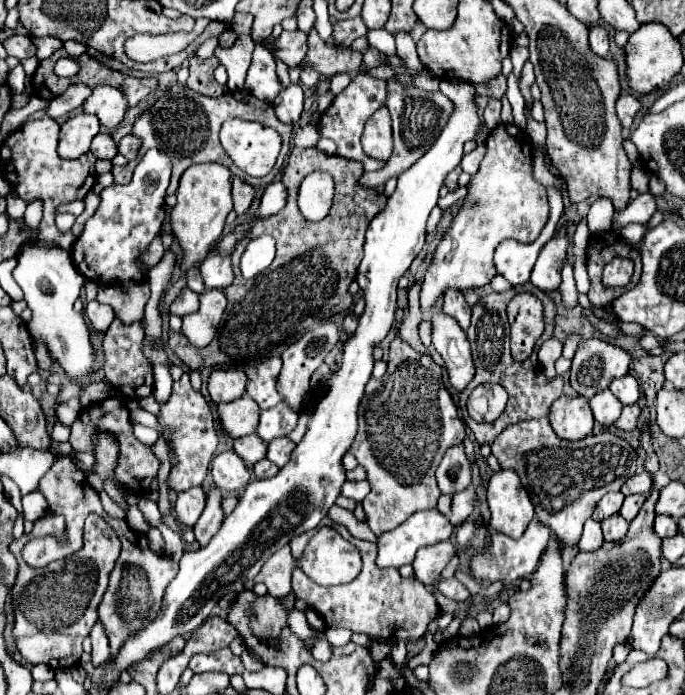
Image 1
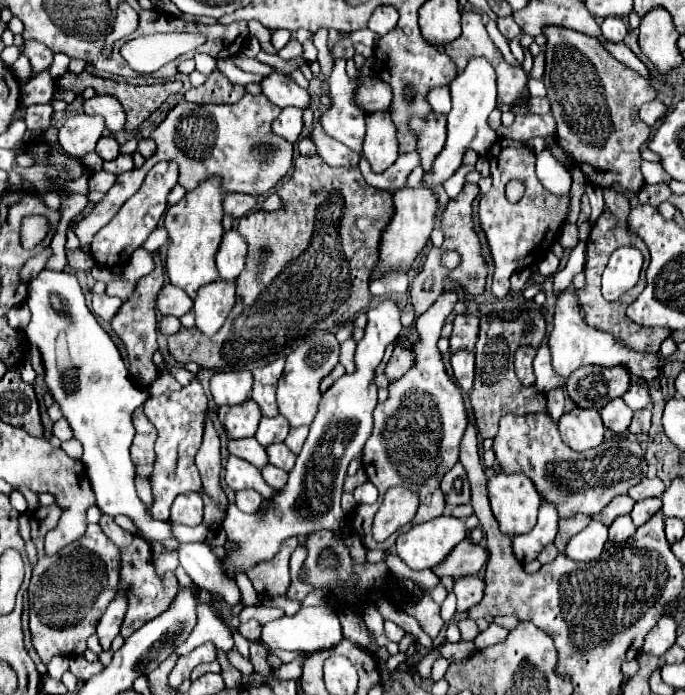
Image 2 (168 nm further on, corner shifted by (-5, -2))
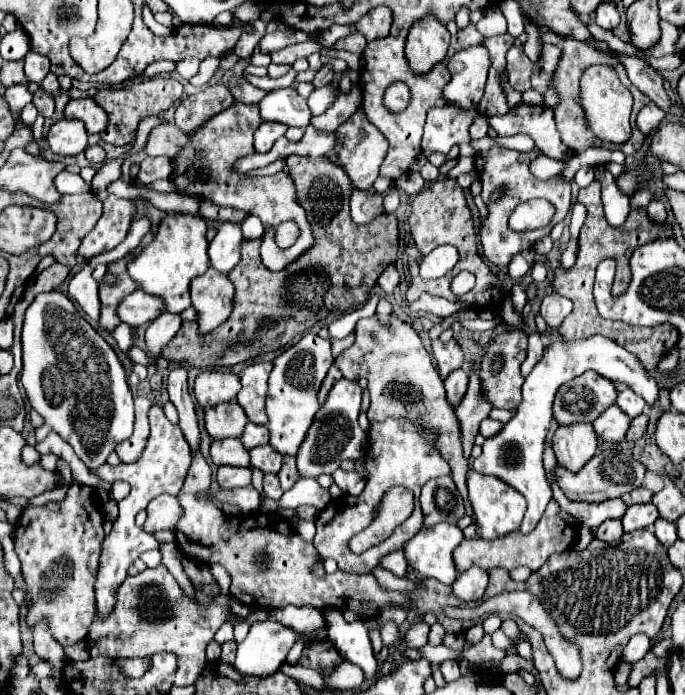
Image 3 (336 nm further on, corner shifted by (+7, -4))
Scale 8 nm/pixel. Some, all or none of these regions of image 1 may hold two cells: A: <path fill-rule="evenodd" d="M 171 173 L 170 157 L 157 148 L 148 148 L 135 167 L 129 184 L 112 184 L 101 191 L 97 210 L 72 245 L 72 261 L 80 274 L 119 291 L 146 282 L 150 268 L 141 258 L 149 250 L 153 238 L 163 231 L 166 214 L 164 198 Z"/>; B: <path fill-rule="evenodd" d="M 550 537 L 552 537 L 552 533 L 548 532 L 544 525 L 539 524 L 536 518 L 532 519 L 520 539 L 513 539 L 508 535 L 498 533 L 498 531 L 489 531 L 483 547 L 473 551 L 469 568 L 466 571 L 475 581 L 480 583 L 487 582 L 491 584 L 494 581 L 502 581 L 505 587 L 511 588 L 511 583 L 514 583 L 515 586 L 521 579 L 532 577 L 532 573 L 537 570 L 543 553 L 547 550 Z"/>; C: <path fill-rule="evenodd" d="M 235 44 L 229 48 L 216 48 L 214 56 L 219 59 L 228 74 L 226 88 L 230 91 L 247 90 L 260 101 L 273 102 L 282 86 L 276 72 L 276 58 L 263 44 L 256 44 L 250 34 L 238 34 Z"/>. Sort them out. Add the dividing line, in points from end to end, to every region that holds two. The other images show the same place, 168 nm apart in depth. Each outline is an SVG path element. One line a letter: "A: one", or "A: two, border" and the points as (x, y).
A: one
B: one
C: two, border (256, 44), (245, 73), (244, 89)

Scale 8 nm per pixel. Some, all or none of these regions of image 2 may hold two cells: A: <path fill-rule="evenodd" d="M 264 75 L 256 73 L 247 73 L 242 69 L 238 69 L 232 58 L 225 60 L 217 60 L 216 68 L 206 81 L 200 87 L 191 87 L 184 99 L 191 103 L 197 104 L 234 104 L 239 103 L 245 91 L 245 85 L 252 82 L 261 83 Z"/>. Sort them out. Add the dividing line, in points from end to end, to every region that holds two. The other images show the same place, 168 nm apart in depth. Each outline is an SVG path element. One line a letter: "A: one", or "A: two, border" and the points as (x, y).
A: two, border (216, 68), (232, 82), (244, 86)

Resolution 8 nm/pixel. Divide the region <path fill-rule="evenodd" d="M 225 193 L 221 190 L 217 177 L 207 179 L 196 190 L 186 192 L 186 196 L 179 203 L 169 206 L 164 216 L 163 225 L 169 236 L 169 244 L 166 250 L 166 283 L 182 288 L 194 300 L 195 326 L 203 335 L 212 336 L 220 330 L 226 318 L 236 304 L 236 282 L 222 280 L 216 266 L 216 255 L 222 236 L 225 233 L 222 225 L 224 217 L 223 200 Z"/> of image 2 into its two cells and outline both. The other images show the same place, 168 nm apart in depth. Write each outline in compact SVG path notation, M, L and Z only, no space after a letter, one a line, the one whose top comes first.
M213 177L196 190L186 192L179 203L167 208L164 216L163 225L169 236L165 252L166 283L182 288L193 300L200 287L219 279L216 255L225 233L222 225L224 196L218 178Z
M222 278L200 287L194 298L193 310L195 312L195 326L203 335L212 336L220 330L236 304L236 291L236 282L222 280Z

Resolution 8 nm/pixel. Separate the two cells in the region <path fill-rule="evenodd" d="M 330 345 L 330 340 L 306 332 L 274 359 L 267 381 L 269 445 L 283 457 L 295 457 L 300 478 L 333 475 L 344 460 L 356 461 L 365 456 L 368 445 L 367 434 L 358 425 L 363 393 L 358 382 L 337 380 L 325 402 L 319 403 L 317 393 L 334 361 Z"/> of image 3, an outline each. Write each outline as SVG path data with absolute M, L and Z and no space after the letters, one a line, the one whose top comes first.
M306 332L273 361L274 368L267 381L265 408L270 429L269 445L283 457L294 457L299 452L300 444L303 444L308 428L320 410L317 393L334 361L330 345L330 340Z
M342 378L334 383L327 399L314 416L303 444L300 444L299 452L294 456L300 478L316 479L320 475L333 475L344 460L356 461L365 456L367 434L358 425L362 393L362 387L356 381Z

